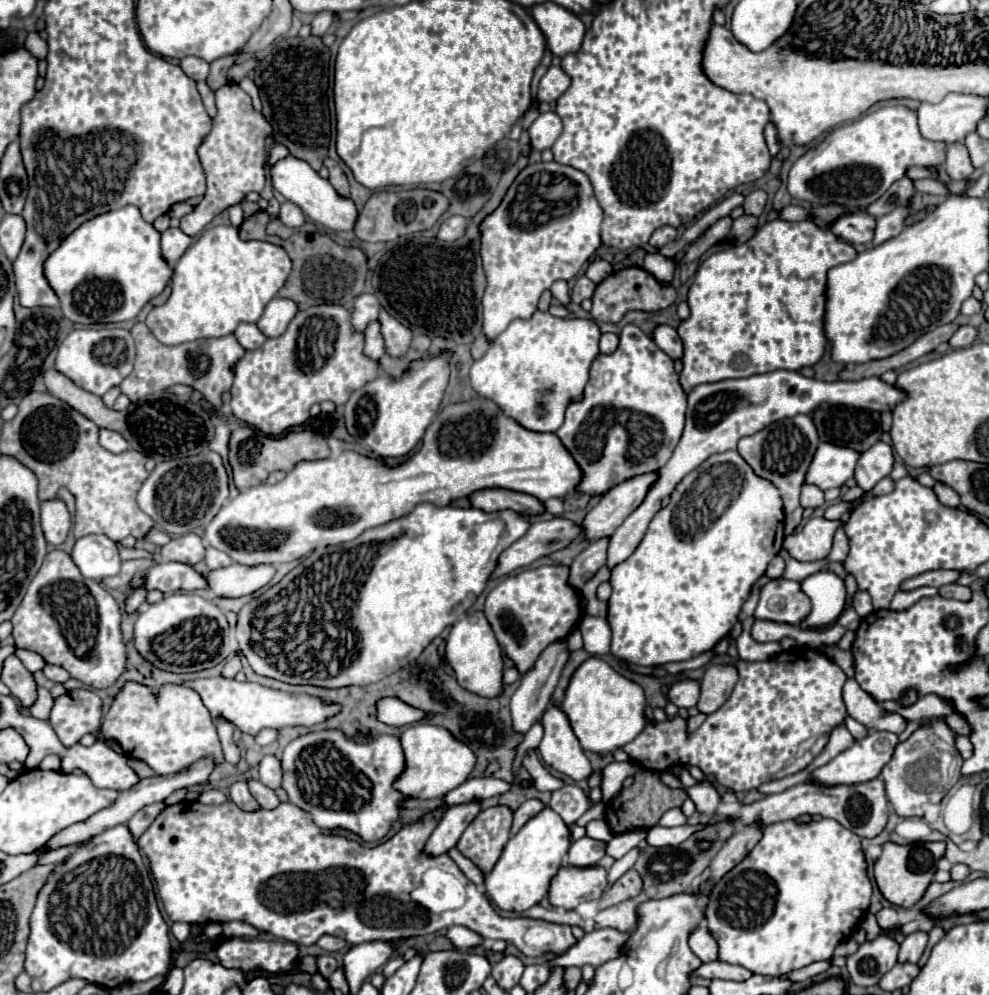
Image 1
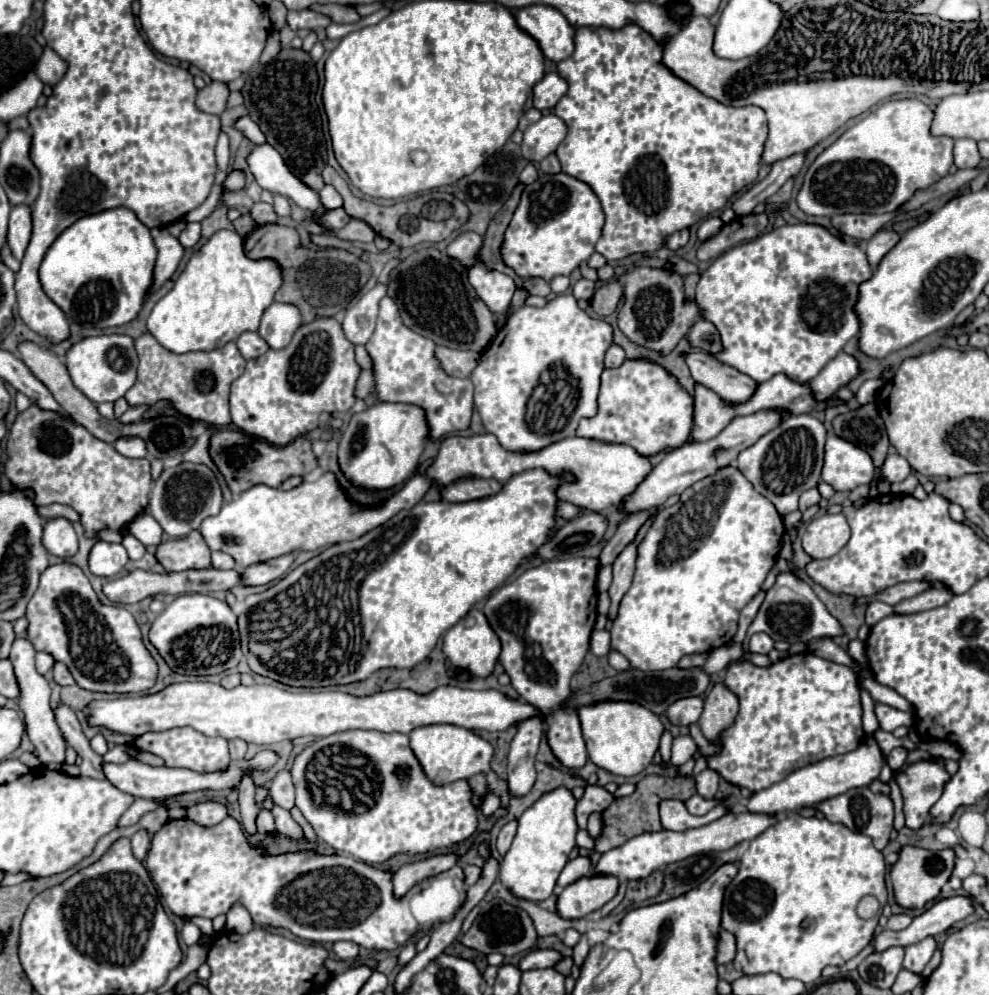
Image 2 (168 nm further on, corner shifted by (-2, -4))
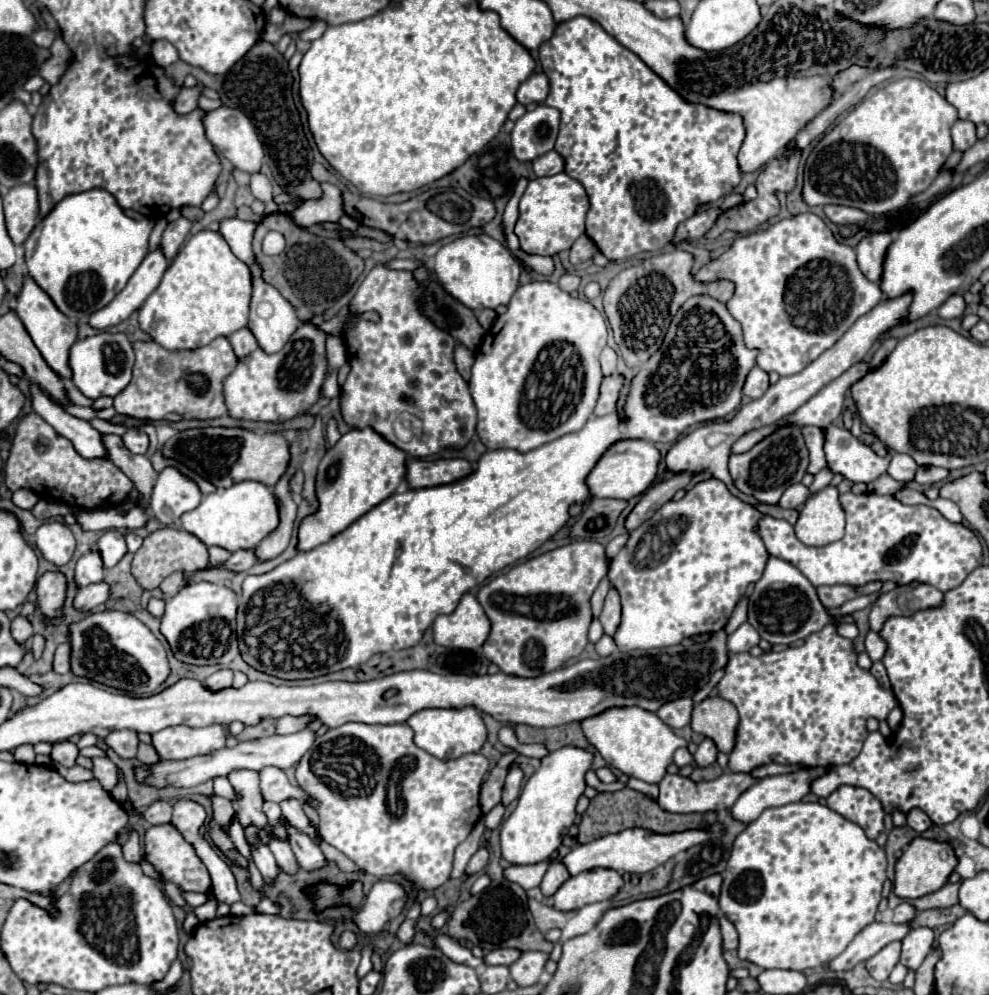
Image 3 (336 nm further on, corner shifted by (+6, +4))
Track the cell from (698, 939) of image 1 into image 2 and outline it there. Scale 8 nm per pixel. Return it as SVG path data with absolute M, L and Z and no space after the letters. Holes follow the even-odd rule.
M727 930L719 932L719 952L717 952L717 964L727 964L735 958L735 936Z

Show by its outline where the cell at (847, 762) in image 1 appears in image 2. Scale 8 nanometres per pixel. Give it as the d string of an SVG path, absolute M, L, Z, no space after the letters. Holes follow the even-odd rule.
M869 738L853 752L847 752L841 756L831 756L829 760L821 760L817 764L799 768L793 774L789 774L785 780L773 784L761 792L755 792L747 802L747 810L753 814L777 816L777 814L799 810L805 806L815 806L827 798L839 796L851 788L867 786L871 780L875 780L879 776L883 762L885 762L885 758L883 758L877 742L873 738Z

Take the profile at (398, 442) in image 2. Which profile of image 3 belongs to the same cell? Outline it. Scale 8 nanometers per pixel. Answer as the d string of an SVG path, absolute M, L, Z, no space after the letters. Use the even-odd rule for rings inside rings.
M371 426L351 428L347 434L339 438L335 446L331 446L317 472L317 498L319 510L313 516L307 516L299 526L299 550L311 550L341 530L345 530L351 522L361 518L373 506L389 498L397 486L403 482L407 472L407 452L387 442L381 434L377 434Z

